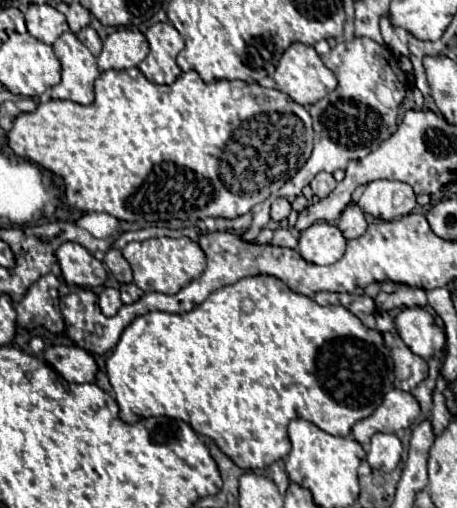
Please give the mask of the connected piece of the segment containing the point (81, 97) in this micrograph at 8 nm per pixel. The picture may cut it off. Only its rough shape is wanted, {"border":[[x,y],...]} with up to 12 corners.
{"border":[[72,31],[52,47],[62,81],[52,99],[90,105],[96,57]]}

